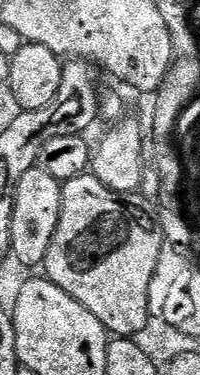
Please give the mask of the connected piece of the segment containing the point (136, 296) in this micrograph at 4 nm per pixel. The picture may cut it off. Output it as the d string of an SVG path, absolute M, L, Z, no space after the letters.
M84 173L81 175L78 175L77 177L73 177L72 179L66 180L66 182L63 183L63 192L61 193L61 217L59 218L59 224L57 225L57 233L53 237L53 241L51 242L51 245L49 247L49 253L47 254L46 258L43 259L41 267L44 271L46 278L50 279L52 283L57 284L58 287L61 289L65 289L65 293L69 293L69 297L73 297L80 303L81 305L85 305L85 309L89 309L89 313L93 313L93 317L97 317L97 321L101 321L101 325L103 327L106 327L108 332L112 336L115 337L135 337L138 336L138 331L143 331L147 327L147 323L149 324L149 281L153 281L153 277L155 276L156 271L159 270L161 266L161 260L159 258L163 255L163 235L161 232L158 231L157 228L155 228L155 219L153 216L150 215L149 212L146 211L145 208L142 207L139 203L131 203L135 201L128 201L124 196L115 194L114 191L110 191L108 187L105 185L101 185L101 181L97 181L97 177L90 173Z

